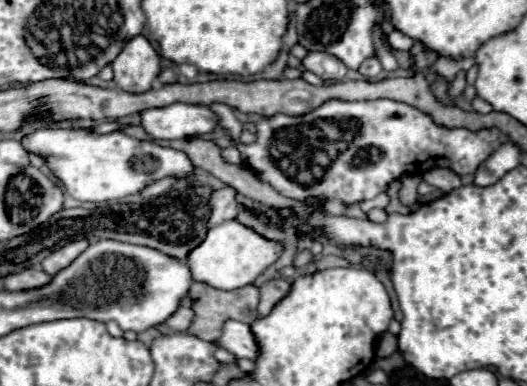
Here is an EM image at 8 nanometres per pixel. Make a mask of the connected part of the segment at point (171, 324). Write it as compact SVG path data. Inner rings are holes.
M180 307L170 319L166 319L164 323L158 325L158 331L164 333L164 335L178 333L178 331L186 331L190 327L192 319L194 319L194 311L188 309L188 307Z

